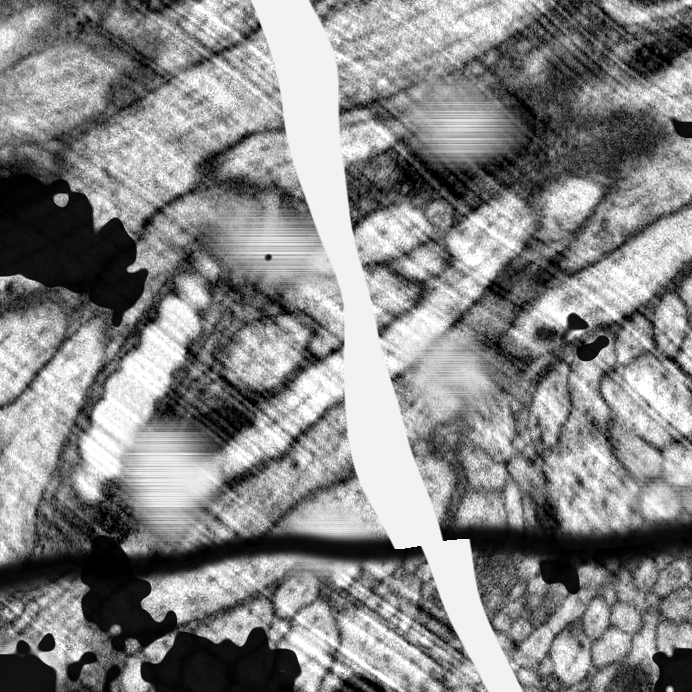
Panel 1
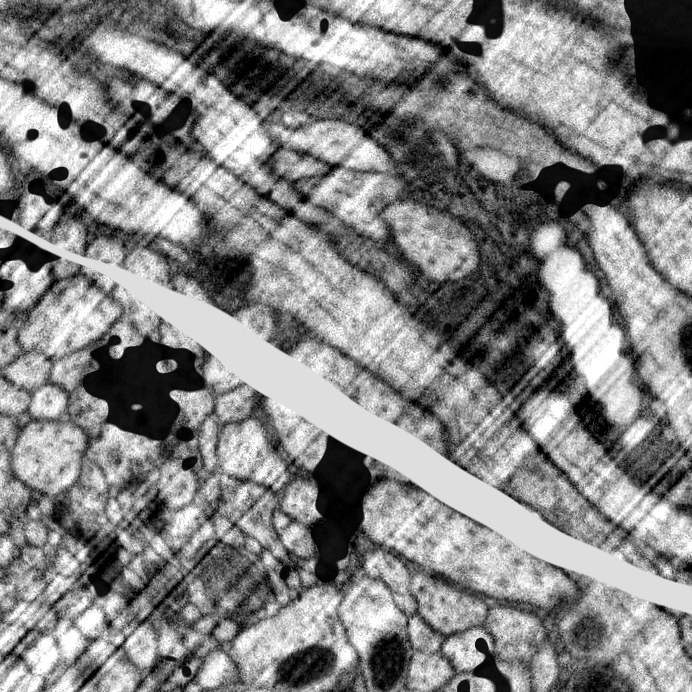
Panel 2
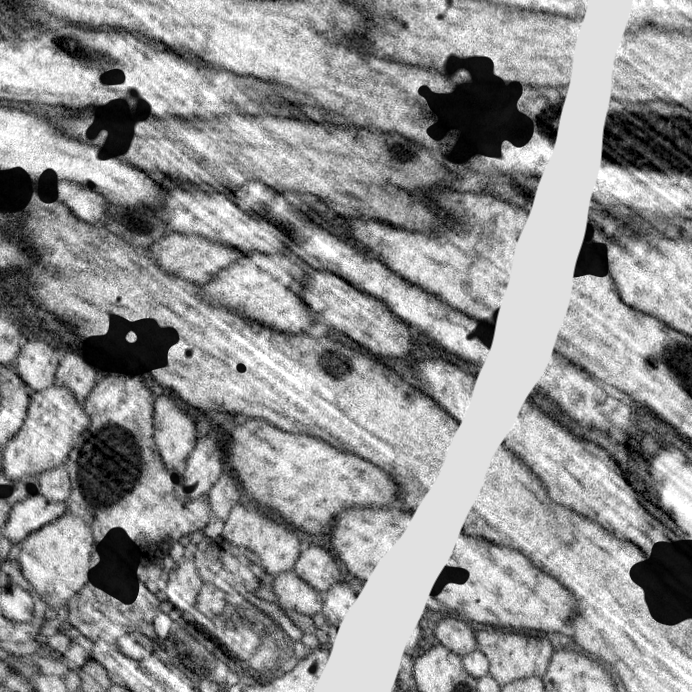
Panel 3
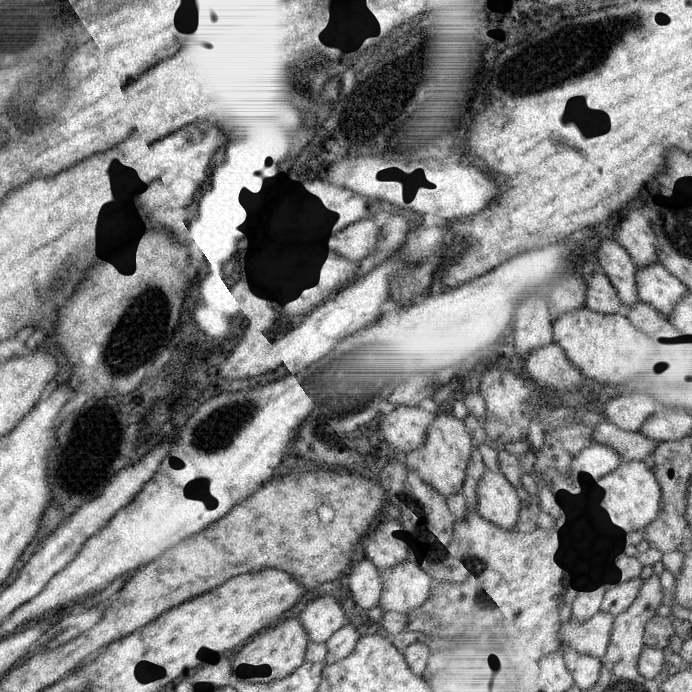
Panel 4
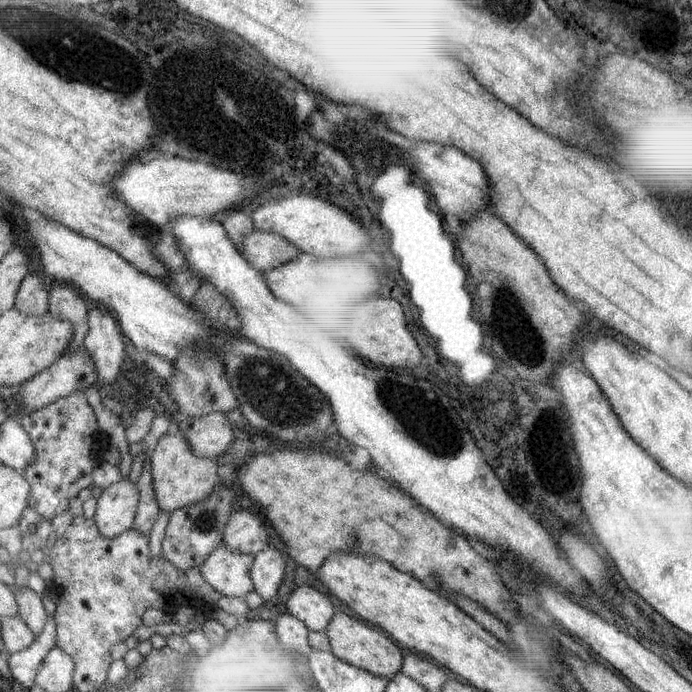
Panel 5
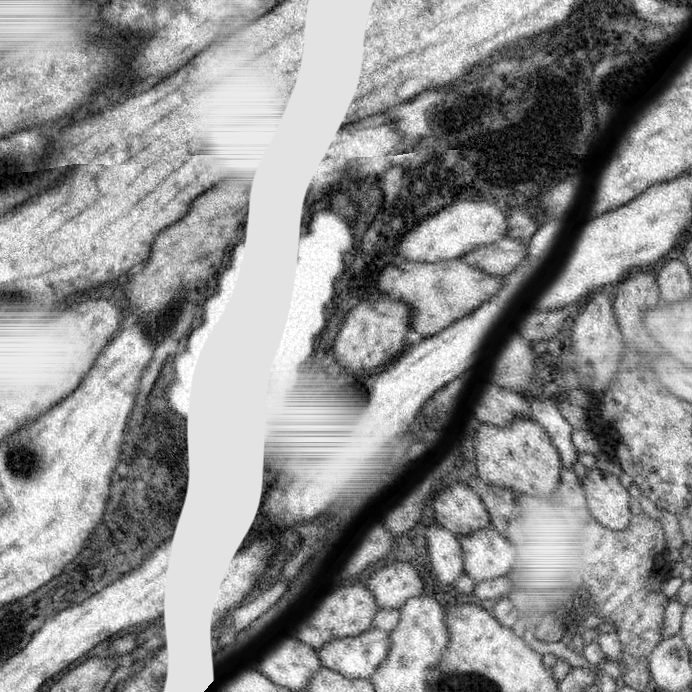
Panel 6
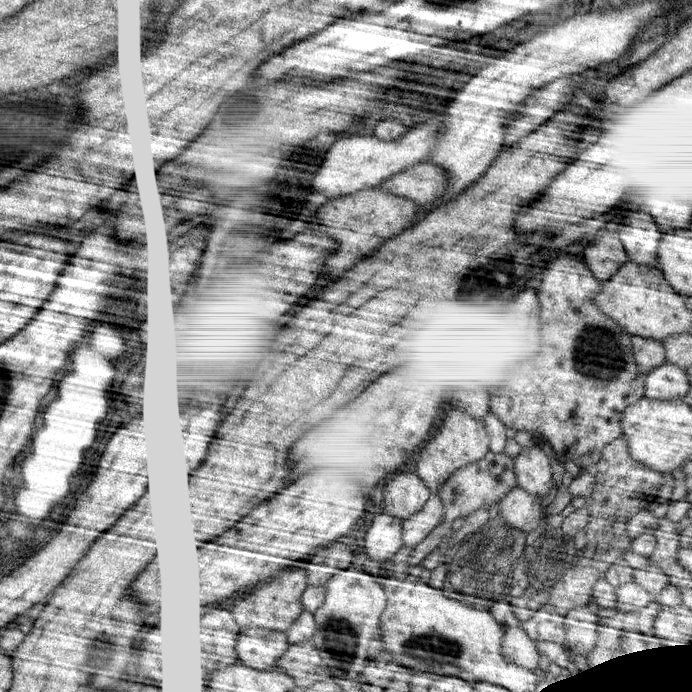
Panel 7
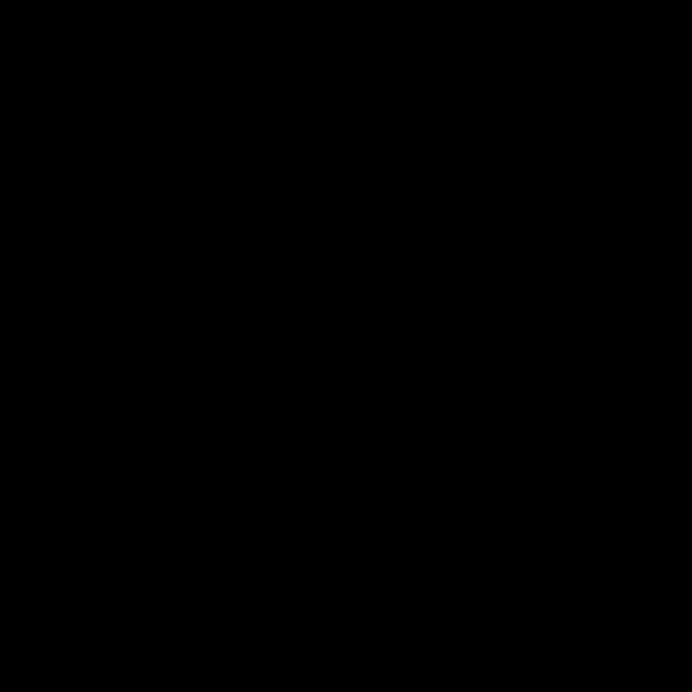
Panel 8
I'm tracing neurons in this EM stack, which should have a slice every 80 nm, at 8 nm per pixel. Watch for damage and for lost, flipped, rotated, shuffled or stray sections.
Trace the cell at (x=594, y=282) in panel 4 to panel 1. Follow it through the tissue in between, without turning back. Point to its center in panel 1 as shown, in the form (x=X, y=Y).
(x=636, y=337)

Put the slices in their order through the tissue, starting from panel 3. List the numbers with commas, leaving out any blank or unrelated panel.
3, 7, 2, 1, 6, 5, 4

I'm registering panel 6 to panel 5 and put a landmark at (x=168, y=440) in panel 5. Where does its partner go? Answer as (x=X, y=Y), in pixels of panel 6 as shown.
(x=525, y=413)

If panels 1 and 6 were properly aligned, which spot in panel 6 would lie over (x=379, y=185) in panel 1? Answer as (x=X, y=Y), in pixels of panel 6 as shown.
(x=456, y=183)

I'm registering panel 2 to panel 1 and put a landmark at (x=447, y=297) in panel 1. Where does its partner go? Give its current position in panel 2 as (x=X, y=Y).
(x=289, y=194)

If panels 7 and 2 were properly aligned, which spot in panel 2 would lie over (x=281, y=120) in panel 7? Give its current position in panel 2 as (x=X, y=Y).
(x=403, y=97)

